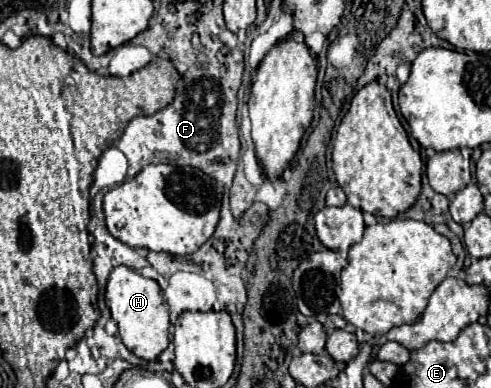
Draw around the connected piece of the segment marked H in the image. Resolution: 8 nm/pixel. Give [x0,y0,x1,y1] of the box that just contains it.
[105,266,169,360]

